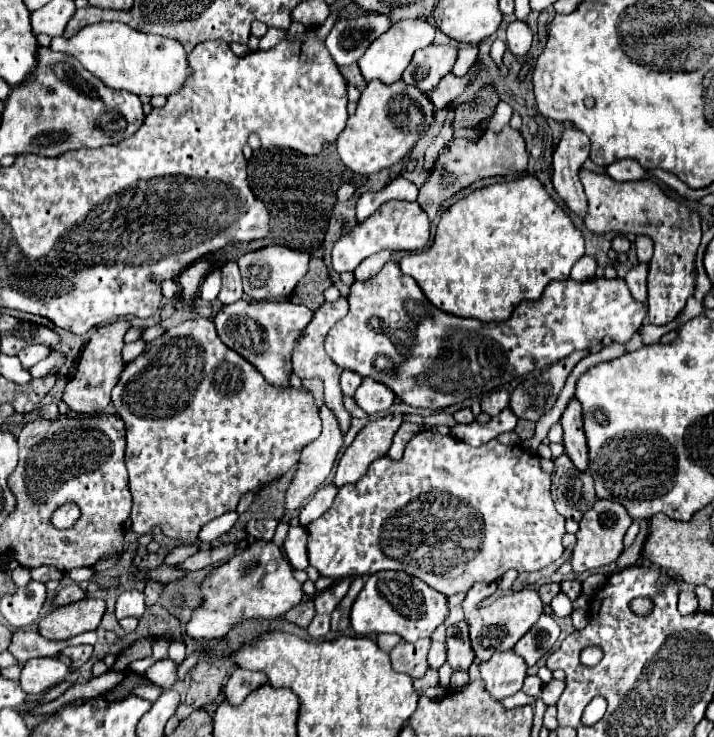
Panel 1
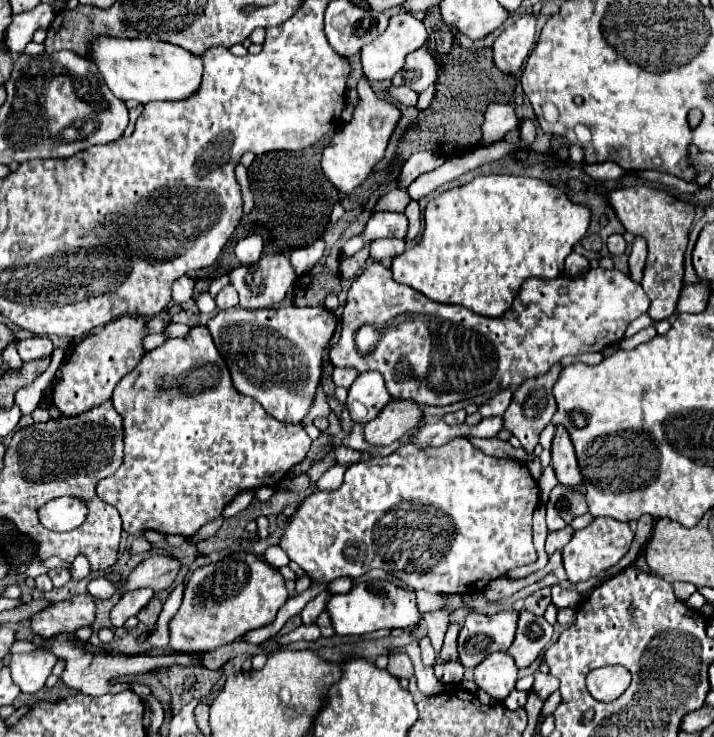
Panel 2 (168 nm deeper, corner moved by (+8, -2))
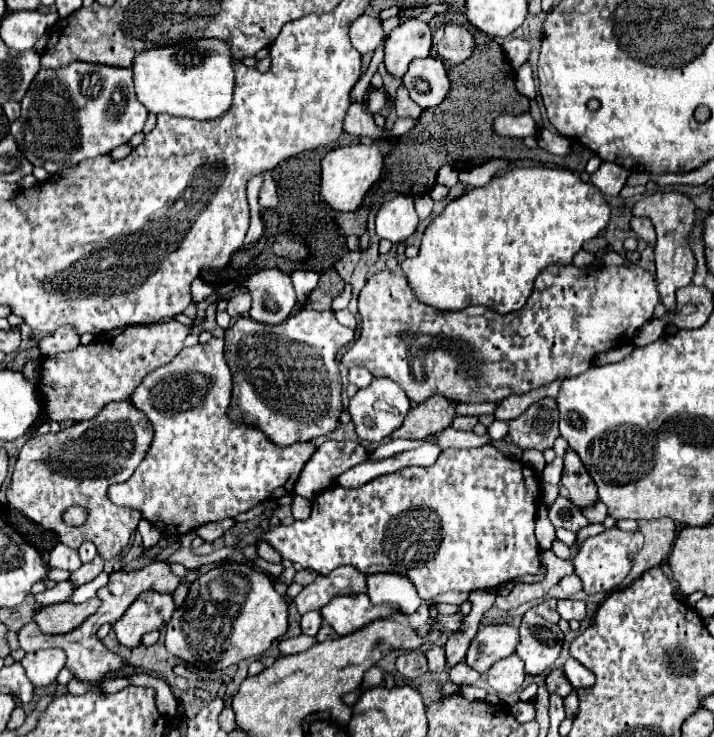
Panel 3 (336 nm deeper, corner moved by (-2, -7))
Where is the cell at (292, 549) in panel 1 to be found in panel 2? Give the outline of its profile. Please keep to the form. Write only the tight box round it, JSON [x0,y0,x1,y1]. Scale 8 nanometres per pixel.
[264,544,290,568]

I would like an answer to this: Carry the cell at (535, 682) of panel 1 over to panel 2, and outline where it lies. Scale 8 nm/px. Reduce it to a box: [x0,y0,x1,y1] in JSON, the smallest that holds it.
[504,690,528,710]

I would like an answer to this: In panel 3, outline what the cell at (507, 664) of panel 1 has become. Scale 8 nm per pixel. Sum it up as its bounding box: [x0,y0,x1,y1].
[488,653,526,695]

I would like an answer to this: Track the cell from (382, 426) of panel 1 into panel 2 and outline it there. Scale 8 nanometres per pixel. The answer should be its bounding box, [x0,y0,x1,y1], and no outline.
[364,400,422,446]

